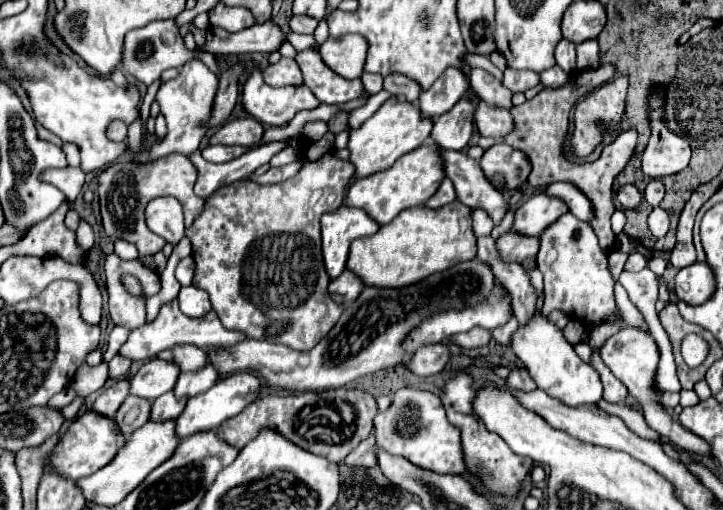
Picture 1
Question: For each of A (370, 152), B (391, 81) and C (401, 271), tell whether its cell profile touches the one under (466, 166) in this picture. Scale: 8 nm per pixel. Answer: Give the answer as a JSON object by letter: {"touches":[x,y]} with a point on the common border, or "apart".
{"A":"apart","B":"apart","C":{"touches":[464,204]}}

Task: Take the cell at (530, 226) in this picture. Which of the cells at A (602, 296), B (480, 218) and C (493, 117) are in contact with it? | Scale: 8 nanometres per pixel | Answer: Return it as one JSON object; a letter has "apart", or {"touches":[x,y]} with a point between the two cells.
{"A":{"touches":[554,222]},"B":"apart","C":"apart"}

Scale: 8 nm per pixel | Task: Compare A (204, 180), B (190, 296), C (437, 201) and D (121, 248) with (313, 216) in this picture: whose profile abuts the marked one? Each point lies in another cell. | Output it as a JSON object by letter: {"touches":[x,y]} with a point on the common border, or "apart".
{"A":{"touches":[224,186]},"B":{"touches":[206,293]},"C":"apart","D":"apart"}

